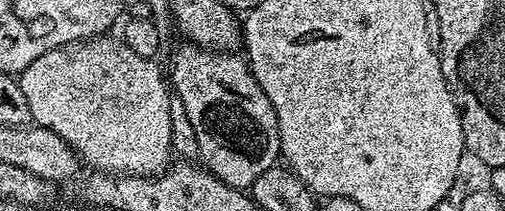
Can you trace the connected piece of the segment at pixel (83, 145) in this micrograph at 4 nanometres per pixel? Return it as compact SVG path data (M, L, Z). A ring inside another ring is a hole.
M94 37L62 47L35 57L27 69L19 73L23 97L27 97L30 120L36 126L51 129L67 141L70 149L77 152L82 164L90 163L97 173L114 175L160 175L170 166L171 145L171 94L167 75L161 72L157 59L139 57L120 38Z

